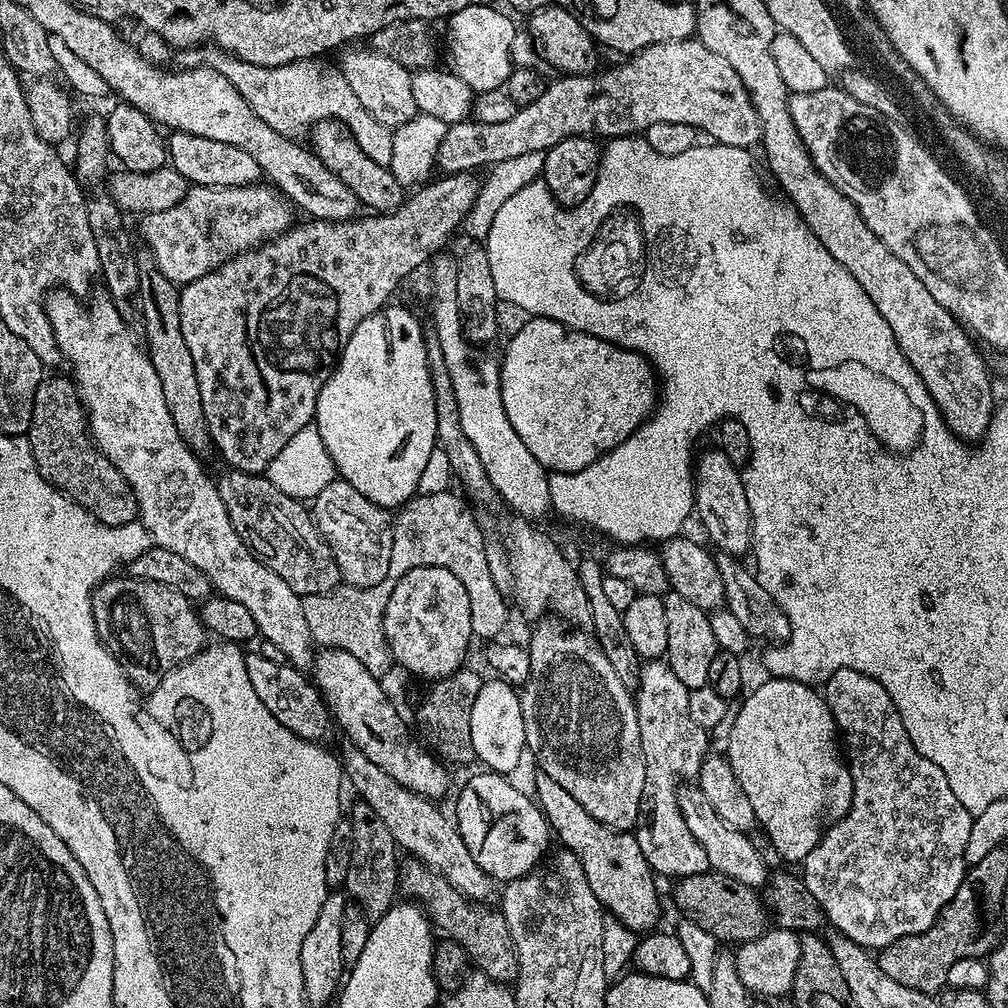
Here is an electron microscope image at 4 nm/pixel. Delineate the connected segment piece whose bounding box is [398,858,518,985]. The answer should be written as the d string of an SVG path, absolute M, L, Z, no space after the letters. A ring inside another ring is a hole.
M408 858L401 863L398 888L405 897L421 905L437 929L447 939L458 942L466 950L471 967L486 974L494 982L511 985L518 974L518 954L514 950L514 938L510 938L510 926L506 926L503 912L484 902L468 900L442 874L427 868L422 861Z

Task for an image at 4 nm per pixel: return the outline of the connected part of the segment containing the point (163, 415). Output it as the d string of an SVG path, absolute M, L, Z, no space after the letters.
M53 290L44 297L46 318L54 330L54 342L58 346L63 363L72 367L71 379L76 381L80 402L88 413L88 430L92 443L100 453L126 478L130 490L136 499L139 523L152 535L155 547L174 550L186 562L198 566L206 578L210 578L213 589L234 602L242 602L250 614L254 614L256 631L263 639L278 646L285 654L287 663L293 668L308 670L314 664L314 641L310 626L306 626L306 614L302 614L300 595L295 593L269 566L260 561L244 544L238 531L231 524L230 515L222 498L219 497L217 483L213 477L204 473L200 465L201 457L189 448L170 418L166 407L166 397L162 395L162 382L158 382L158 373L154 371L152 359L147 351L132 337L129 321L116 308L116 301L101 294L87 308L80 304L81 297L67 290Z

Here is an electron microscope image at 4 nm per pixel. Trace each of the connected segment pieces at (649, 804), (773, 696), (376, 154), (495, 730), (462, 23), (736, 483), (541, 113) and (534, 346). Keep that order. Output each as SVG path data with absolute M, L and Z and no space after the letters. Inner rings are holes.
M649 660L639 671L640 684L634 691L634 699L646 762L646 786L642 819L636 825L634 835L653 873L671 878L702 874L709 871L706 850L698 846L682 818L682 810L678 810L676 789L682 782L699 777L702 762L710 752L710 736L705 728L690 719L690 709L686 707L690 702L689 688L678 682L667 662Z
M779 678L765 681L739 701L726 755L738 783L746 790L746 798L750 798L750 806L754 806L757 825L770 838L784 862L802 862L806 854L818 846L824 833L852 809L852 772L823 695L813 685L802 682Z
M213 51L211 67L219 70L225 78L246 98L250 110L266 122L278 134L293 138L304 138L309 135L310 122L318 120L339 120L348 133L356 139L358 146L374 162L388 166L392 162L392 133L388 128L350 90L350 82L340 73L339 67L323 64L323 59L299 60L286 66L254 66L250 62L237 60L226 52ZM304 136L304 137L300 137Z
M503 678L485 679L478 690L478 698L474 698L474 707L470 709L470 742L474 742L474 754L487 771L501 774L512 774L526 756L526 726L522 726L522 706L519 691Z
M485 3L460 10L449 17L447 24L450 66L455 75L462 78L473 93L505 87L512 69L511 46L518 30L513 22L504 13Z
M712 446L709 452L701 456L696 466L694 474L694 502L700 522L711 542L718 548L716 549L717 551L725 555L742 556L751 549L752 519L750 518L750 508L746 497L743 475L730 462L730 458L720 452L719 447Z
M698 38L655 44L621 60L624 61L617 68L608 68L605 72L596 70L583 76L564 74L556 78L560 80L552 80L536 102L517 107L510 122L478 122L475 118L469 118L457 124L449 124L436 155L439 171L444 174L476 172L496 163L509 161L510 158L529 154L530 151L545 153L571 136L635 137L643 134L650 126L662 122L686 124L703 135L705 132L708 135L705 137L711 138L715 143L726 146L751 149L752 144L761 143L760 119L750 102L746 86L742 86L742 78L738 78L738 70L734 70L730 62L725 62L719 54L714 54L714 50L710 50Z
M534 316L525 321L525 324L509 338L508 345L504 348L504 356L499 357L500 389L502 390L502 406L506 410L506 418L510 418L510 426L514 426L518 438L522 438L522 442L526 442L526 450L530 450L530 454L534 454L536 461L548 472L577 472L590 466L590 462L602 458L602 454L614 450L614 446L618 446L626 438L630 438L630 434L634 434L634 430L638 430L641 424L651 417L658 403L658 377L648 359L642 354L620 348L602 338L591 336L588 332L579 332L568 328L562 322L554 322L545 316Z

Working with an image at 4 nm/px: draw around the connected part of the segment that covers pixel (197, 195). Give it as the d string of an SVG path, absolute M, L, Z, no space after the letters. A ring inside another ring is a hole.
M264 182L225 188L198 184L189 187L186 198L182 198L178 206L147 213L141 219L144 221L140 232L158 270L162 270L172 284L183 286L210 274L239 252L259 248L287 232L294 224L292 212L292 201L279 188Z

